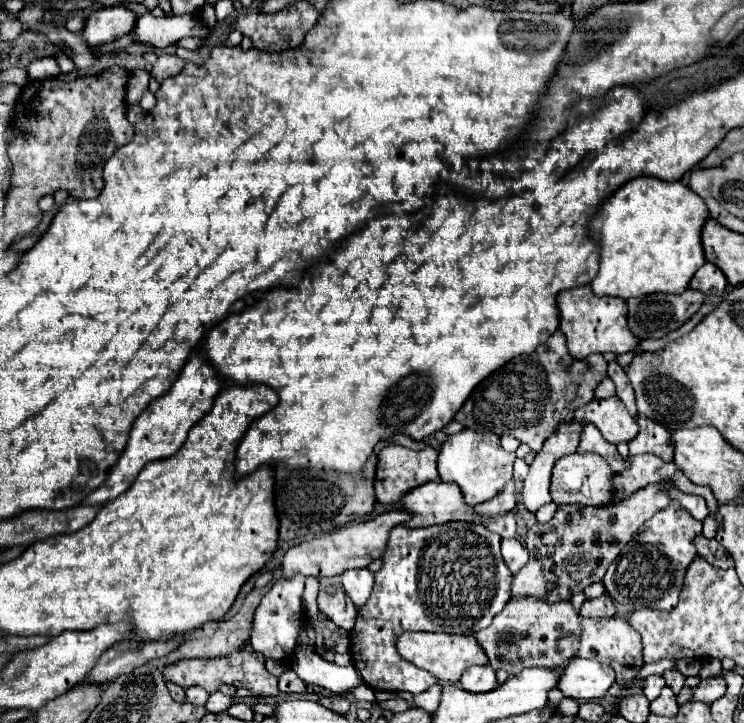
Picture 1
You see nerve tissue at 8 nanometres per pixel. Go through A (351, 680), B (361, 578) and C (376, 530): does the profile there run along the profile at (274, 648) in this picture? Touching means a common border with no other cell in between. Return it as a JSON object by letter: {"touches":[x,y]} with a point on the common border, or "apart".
{"A":{"touches":[298,641]},"B":"apart","C":{"touches":[294,575]}}

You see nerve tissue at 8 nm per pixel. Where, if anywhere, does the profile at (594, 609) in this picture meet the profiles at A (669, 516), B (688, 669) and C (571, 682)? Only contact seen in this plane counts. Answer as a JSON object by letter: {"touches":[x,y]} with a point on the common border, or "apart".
{"A":{"touches":[610,596]},"B":"apart","C":"apart"}

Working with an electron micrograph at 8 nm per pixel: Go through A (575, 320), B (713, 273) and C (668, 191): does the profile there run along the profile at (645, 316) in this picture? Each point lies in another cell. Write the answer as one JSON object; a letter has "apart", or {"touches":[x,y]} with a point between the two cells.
{"A":{"touches":[628,324]},"B":{"touches":[698,290]},"C":{"touches":[657,292]}}

